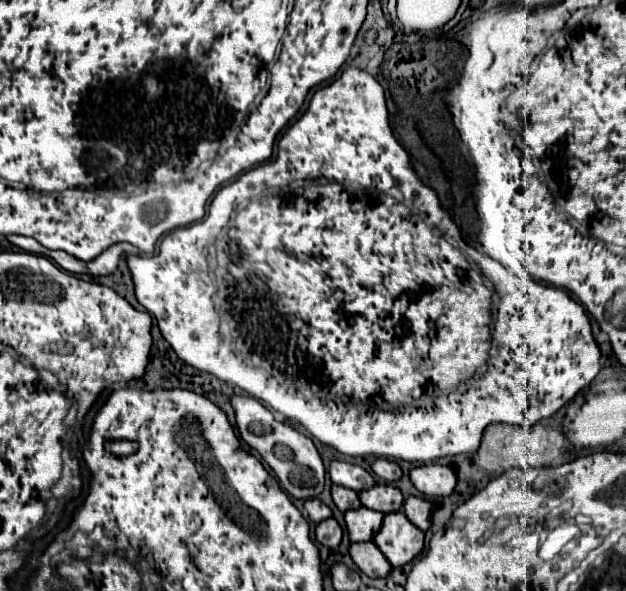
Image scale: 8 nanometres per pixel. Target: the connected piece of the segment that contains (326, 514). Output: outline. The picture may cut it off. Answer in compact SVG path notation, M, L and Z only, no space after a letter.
M310 498L310 500L306 500L306 502L304 502L304 510L308 512L308 518L310 518L312 522L316 522L316 524L332 516L330 508L328 508L324 502L320 502L318 498Z

